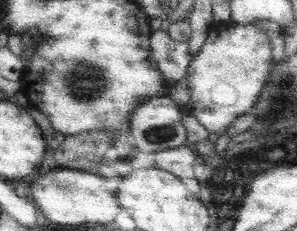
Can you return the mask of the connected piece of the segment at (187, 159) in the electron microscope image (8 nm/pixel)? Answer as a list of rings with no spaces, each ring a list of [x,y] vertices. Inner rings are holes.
[[[186,146],[160,150],[154,153],[152,167],[166,171],[180,180],[192,178],[197,167],[194,160],[195,154],[194,148]]]

